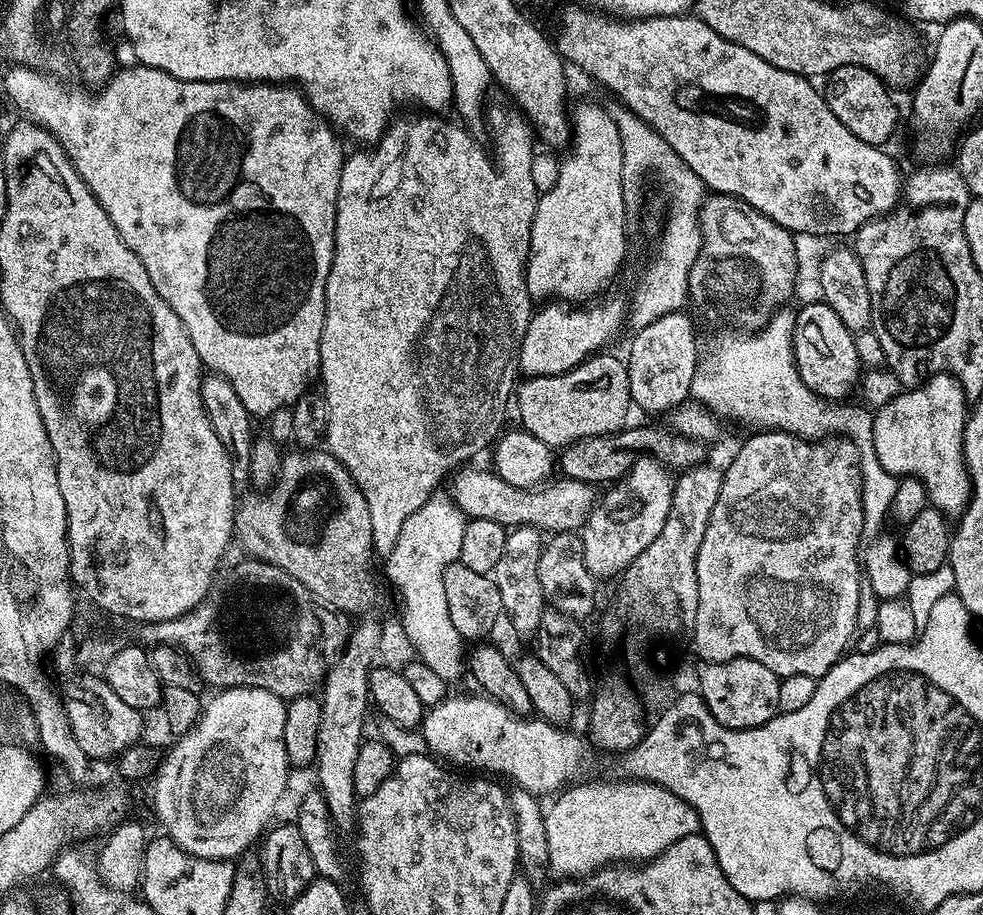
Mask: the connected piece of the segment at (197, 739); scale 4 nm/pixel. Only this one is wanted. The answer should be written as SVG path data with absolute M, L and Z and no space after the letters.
M226 688L215 693L216 697L212 701L203 705L202 711L195 726L179 737L180 740L168 752L168 757L159 761L154 773L156 785L152 788L152 804L156 807L156 816L160 819L160 824L168 839L174 841L179 848L194 854L198 858L210 858L211 860L235 861L243 857L244 852L252 843L259 841L265 835L266 829L273 823L272 815L276 812L276 807L280 804L280 799L284 796L284 791L288 788L288 772L290 765L286 758L286 746L284 745L284 731L286 730L286 710L287 703L279 700L270 690L265 688Z

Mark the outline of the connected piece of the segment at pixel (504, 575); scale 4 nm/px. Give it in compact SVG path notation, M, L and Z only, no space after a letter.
M529 524L513 527L506 538L506 547L502 549L502 558L490 574L496 581L498 594L502 594L503 615L518 635L528 638L535 637L546 607L542 582L538 582L538 558L544 542L545 537L538 528L531 528Z

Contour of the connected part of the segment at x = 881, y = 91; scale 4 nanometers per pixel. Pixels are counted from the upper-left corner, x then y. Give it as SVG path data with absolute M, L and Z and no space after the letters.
M850 64L836 69L826 76L826 99L834 118L862 142L877 146L887 145L896 130L896 104L888 85L862 66Z

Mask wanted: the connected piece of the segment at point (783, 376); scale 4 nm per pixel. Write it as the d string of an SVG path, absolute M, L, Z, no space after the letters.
M785 306L772 313L768 323L763 325L753 336L716 336L708 353L703 353L702 366L697 367L692 383L691 399L711 408L717 416L732 420L741 420L749 424L752 430L775 430L788 432L791 436L800 436L803 440L823 440L825 438L847 438L858 450L860 459L860 477L862 478L862 510L864 511L865 541L871 542L885 531L884 519L889 519L894 494L896 493L897 477L889 474L878 462L878 454L874 450L873 413L867 407L850 408L846 402L833 402L816 396L802 382L798 374L796 359L792 353L792 331L796 328L796 312Z

